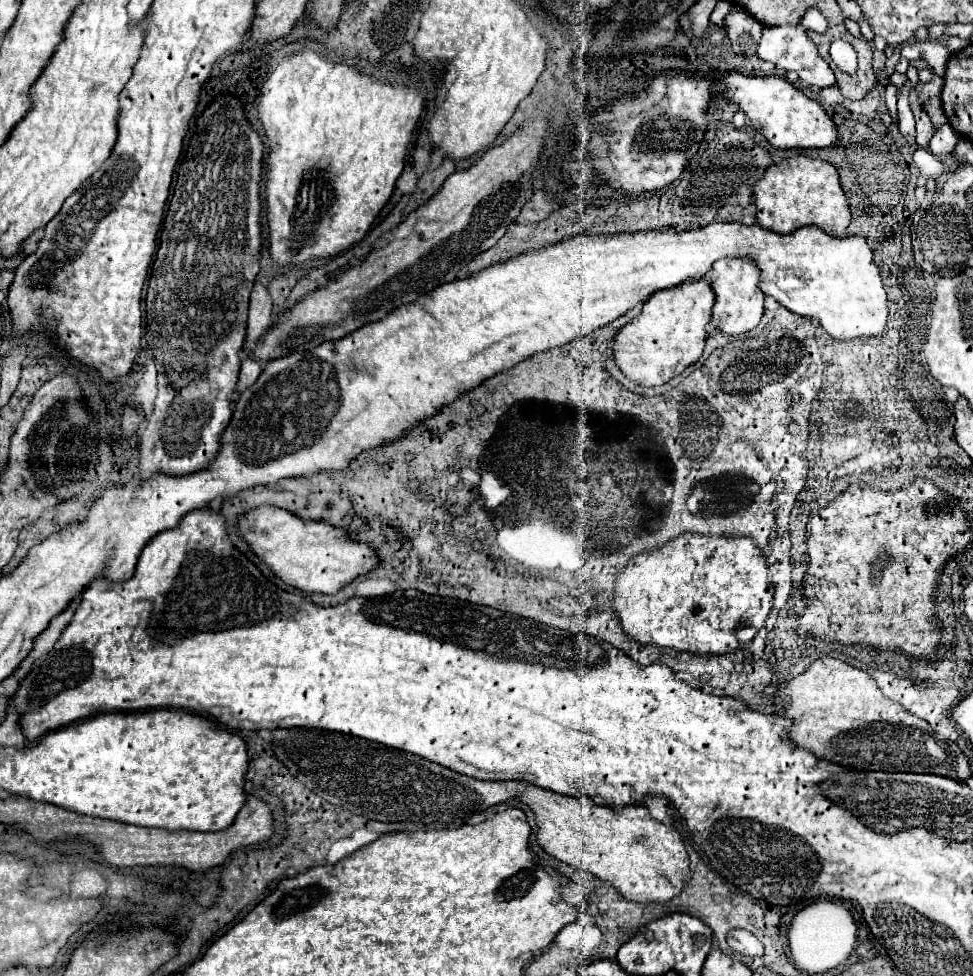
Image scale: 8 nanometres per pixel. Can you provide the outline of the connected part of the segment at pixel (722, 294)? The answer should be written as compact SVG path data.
M733 256L733 258L721 258L713 264L713 272L709 272L707 280L713 286L715 292L715 304L713 304L713 324L723 334L743 334L753 330L761 316L763 316L763 292L759 290L759 268L755 262L747 256Z

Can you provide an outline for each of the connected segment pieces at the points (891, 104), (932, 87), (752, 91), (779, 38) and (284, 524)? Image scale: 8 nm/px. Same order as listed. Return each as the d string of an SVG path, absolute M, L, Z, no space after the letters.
M889 84L885 88L885 102L887 102L887 110L889 114L897 120L897 110L895 110L895 104L897 104L897 88L893 84Z
M935 76L935 78L933 78L931 82L927 82L927 84L917 82L915 92L917 92L917 96L919 96L921 108L925 108L925 104L927 104L931 98L941 96L941 88L943 88L943 78L939 78L939 76Z
M721 72L717 84L723 86L721 94L735 102L775 148L829 148L839 138L839 130L825 108L779 76L749 78L737 72Z
M773 26L773 28L763 28L763 36L759 40L759 48L757 48L757 56L761 60L769 60L773 62L777 68L783 70L793 70L799 74L799 78L811 86L817 88L827 88L835 84L835 76L833 70L829 68L829 64L817 54L815 44L807 38L803 26Z
M259 506L251 510L249 514L239 518L239 530L249 542L251 550L289 586L295 586L303 592L319 592L319 594L335 594L345 584L349 584L353 578L367 574L379 560L375 560L375 552L367 548L367 544L355 544L347 540L345 532L341 528L331 528L329 524L315 522L315 520L301 520L293 516L291 512L275 506Z

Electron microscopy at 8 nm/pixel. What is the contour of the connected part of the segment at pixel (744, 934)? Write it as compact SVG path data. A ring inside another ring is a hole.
M731 930L727 934L727 944L735 954L747 956L747 958L761 958L765 950L763 944L747 930Z

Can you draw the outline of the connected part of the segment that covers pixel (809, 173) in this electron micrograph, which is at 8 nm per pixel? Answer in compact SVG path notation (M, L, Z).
M793 156L781 164L767 168L765 176L755 182L753 188L757 222L771 232L791 234L803 226L819 226L829 236L845 236L851 222L851 208L843 194L839 174L835 166L825 160L813 160L805 156Z

